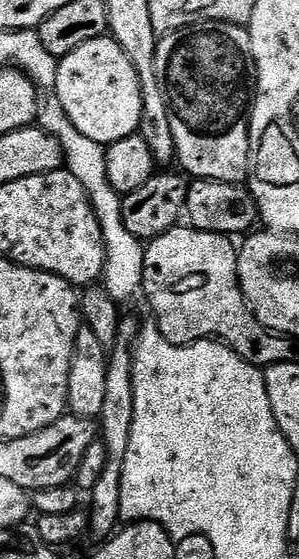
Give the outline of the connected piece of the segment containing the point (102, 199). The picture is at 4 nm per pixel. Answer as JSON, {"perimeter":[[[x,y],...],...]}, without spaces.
{"perimeter":[[[51,98],[45,104],[37,117],[38,127],[44,128],[50,136],[57,138],[57,142],[63,151],[63,162],[66,171],[81,182],[93,210],[97,214],[97,222],[101,226],[101,238],[105,246],[105,266],[103,267],[102,285],[108,295],[116,302],[131,300],[136,295],[140,295],[143,286],[143,253],[145,251],[144,241],[137,239],[129,230],[125,230],[123,221],[123,201],[117,190],[109,186],[109,178],[105,174],[105,154],[104,145],[93,142],[93,138],[85,138],[73,122],[63,113],[58,100]]]}

